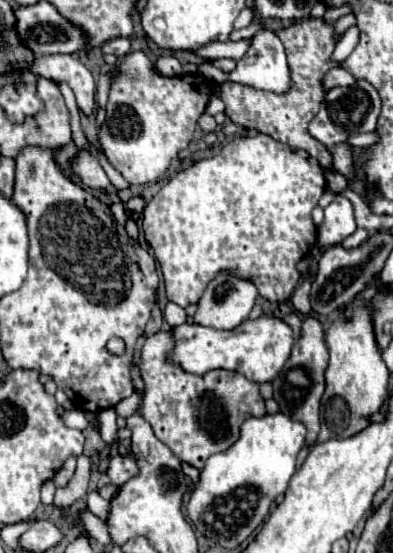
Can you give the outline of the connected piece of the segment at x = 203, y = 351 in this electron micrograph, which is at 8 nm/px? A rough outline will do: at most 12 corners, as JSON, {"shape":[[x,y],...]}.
{"shape":[[275,315],[233,331],[183,323],[173,359],[273,381],[293,347]]}

